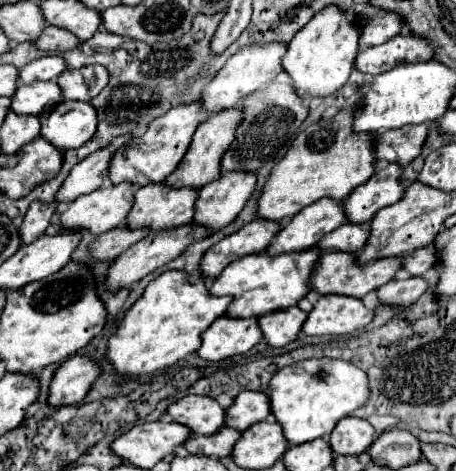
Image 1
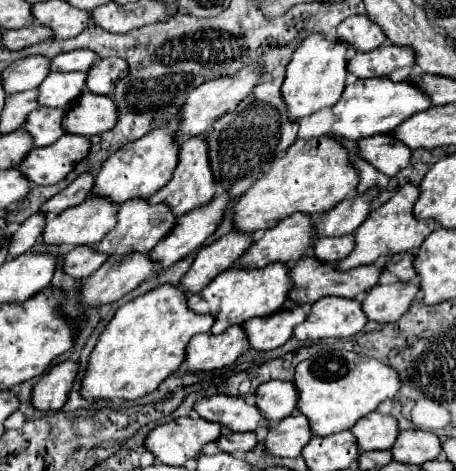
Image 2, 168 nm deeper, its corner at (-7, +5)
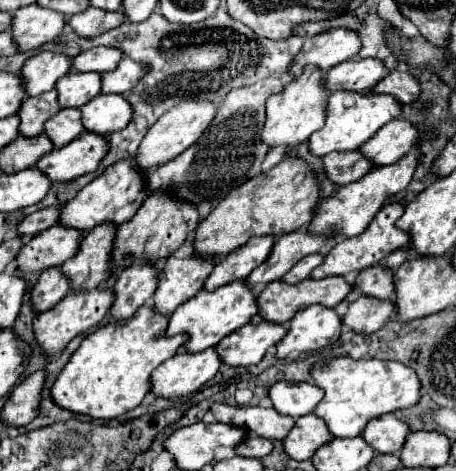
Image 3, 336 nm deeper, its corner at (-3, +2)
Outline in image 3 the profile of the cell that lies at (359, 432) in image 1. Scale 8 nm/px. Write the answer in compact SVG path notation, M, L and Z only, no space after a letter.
M392 413L372 419L362 437L370 447L374 447L374 453L400 453L408 433L408 425Z

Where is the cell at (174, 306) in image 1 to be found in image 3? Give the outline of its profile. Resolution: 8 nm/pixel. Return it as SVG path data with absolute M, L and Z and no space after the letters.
M152 305L140 307L132 319L124 319L124 323L108 323L104 327L98 327L94 333L90 333L82 345L74 351L62 373L58 375L54 387L52 387L52 399L64 407L70 409L72 413L82 413L92 419L116 419L124 415L126 411L138 407L148 393L148 375L164 361L170 359L172 355L178 353L178 349L188 341L186 333L168 337L166 335L168 327L168 317L162 313L156 313Z

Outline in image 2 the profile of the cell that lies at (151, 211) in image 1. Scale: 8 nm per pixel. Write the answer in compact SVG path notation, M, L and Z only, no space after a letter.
M128 200L120 204L116 214L116 226L94 246L96 252L108 254L108 256L130 256L130 254L146 254L150 252L158 240L162 240L172 228L176 218L172 212L168 212L166 204L148 204L146 200Z

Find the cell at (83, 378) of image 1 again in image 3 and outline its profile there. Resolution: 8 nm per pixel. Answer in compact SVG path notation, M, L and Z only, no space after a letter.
M36 371L12 391L10 399L2 409L2 419L8 425L22 427L34 421L40 413L40 395L46 381L46 371Z

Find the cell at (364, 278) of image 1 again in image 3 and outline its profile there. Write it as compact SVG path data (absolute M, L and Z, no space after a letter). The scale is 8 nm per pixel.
M326 277L326 279L304 279L296 285L290 285L290 283L284 283L282 279L278 281L272 281L264 287L264 291L260 293L258 297L258 307L260 307L260 315L266 319L266 321L272 321L272 323L286 323L292 319L292 315L296 315L296 311L312 305L312 303L324 303L326 307L336 307L340 301L346 299L346 295L352 291L354 287L344 279L344 277Z

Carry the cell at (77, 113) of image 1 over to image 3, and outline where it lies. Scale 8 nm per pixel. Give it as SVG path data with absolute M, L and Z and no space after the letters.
M96 95L84 107L80 107L84 129L98 135L120 131L130 123L132 109L122 95Z

